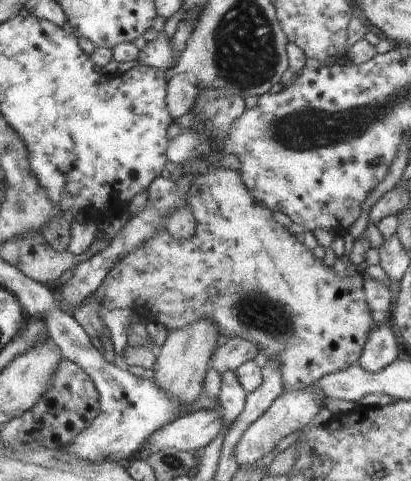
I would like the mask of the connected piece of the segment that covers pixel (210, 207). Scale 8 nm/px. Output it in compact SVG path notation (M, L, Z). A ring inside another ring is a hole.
M213 150L209 154L203 152L203 156L191 158L185 164L179 167L182 170L181 176L185 176L187 172L193 174L193 182L189 184L189 190L185 192L186 204L196 212L197 224L193 236L185 238L185 240L175 240L165 227L161 228L151 240L147 240L141 248L129 252L127 256L123 256L119 262L115 262L115 266L107 272L103 284L91 295L91 298L97 300L103 307L111 309L126 308L143 308L149 310L149 322L161 322L167 329L185 328L189 324L197 322L197 320L211 320L217 328L219 334L223 334L228 338L244 338L253 342L259 352L263 353L269 360L275 360L281 372L281 378L284 382L284 388L293 388L293 390L303 390L305 386L315 383L323 376L357 365L359 357L363 352L363 346L369 338L369 330L375 326L377 316L369 310L367 302L365 302L364 280L362 274L355 273L354 276L344 276L341 278L333 267L326 266L321 259L315 258L313 250L305 246L304 242L297 239L295 234L291 234L287 228L281 226L273 218L273 212L261 204L259 200L255 200L249 190L245 188L245 184L241 182L241 176L238 171L229 168L223 168L219 164L221 160L219 150Z

